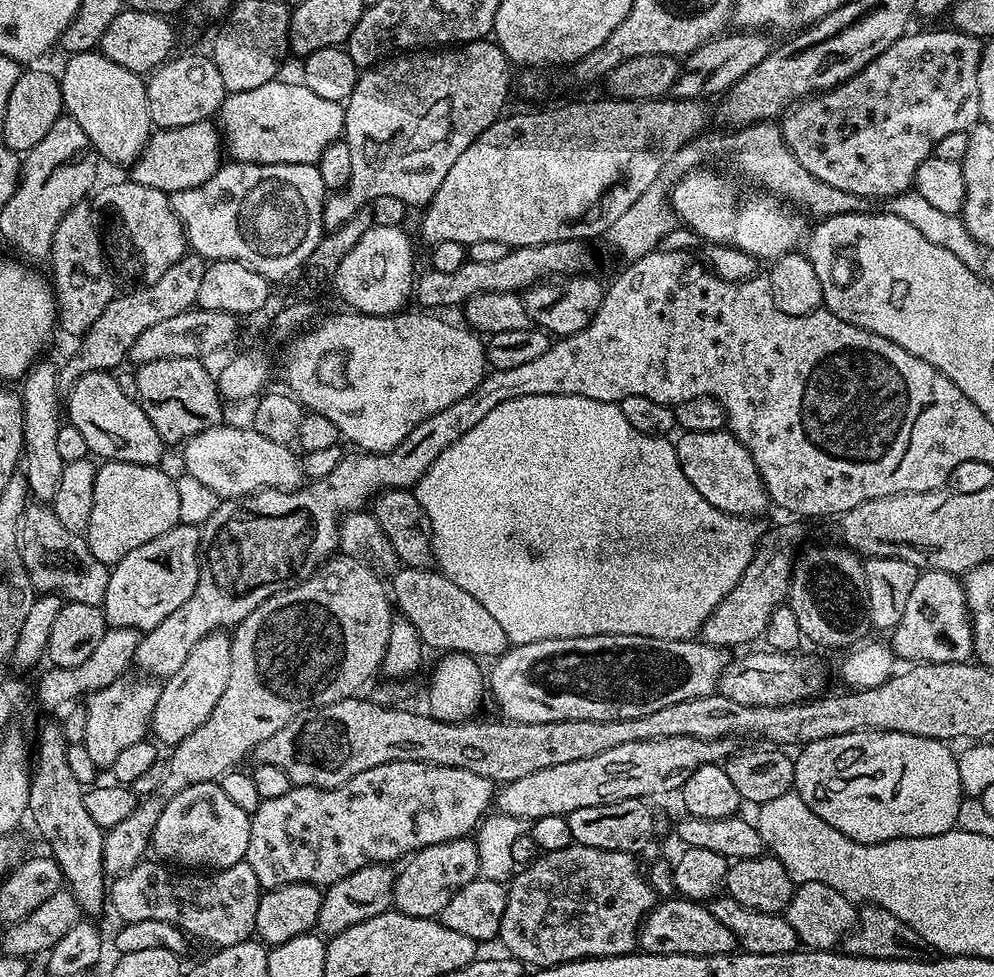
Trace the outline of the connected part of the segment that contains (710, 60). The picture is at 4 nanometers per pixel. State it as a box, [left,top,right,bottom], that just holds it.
[671,30,770,100]

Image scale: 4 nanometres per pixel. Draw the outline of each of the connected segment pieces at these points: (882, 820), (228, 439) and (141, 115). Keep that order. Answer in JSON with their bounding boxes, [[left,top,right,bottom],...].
[[795,732,962,844],[182,424,304,499],[58,50,154,164]]

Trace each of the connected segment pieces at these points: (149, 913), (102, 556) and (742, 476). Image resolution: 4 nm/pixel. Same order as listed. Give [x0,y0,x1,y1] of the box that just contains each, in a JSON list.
[[110,861,262,948],[86,460,180,566],[674,432,770,518]]

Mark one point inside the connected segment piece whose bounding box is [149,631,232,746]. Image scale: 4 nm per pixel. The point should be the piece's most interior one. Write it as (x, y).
(186, 698)

